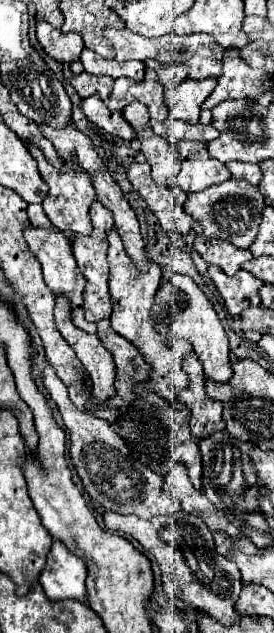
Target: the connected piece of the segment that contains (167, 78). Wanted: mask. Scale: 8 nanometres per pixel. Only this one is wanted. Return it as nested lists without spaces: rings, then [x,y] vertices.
[[[146,60],[144,64],[146,64],[146,66],[150,66],[150,68],[154,68],[154,70],[158,72],[158,76],[160,76],[160,80],[162,80],[162,84],[164,84],[164,88],[166,88],[166,90],[168,90],[168,88],[178,86],[178,84],[186,78],[186,74],[188,74],[188,68],[186,68],[184,64],[168,66],[168,64],[154,62],[154,60]]]

